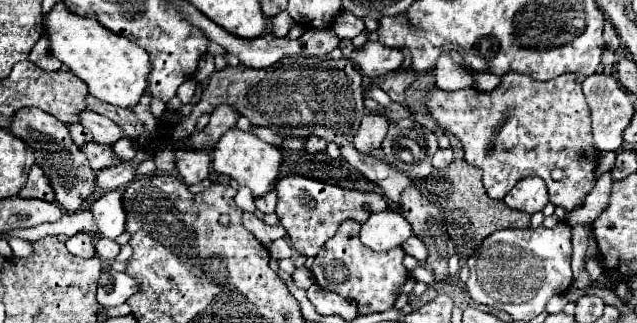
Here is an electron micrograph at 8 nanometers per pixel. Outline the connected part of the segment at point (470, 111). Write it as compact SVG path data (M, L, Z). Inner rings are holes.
M509 72L491 92L477 88L443 92L433 88L427 98L427 114L443 132L459 138L465 162L483 170L483 184L493 200L503 200L521 176L539 176L547 184L549 202L571 212L585 204L587 194L595 186L599 150L591 136L589 104L581 84L575 82L575 74L537 82L525 74ZM499 120L505 120L505 124L497 130ZM491 138L497 140L493 152L489 152ZM553 168L563 170L561 182L551 178Z

